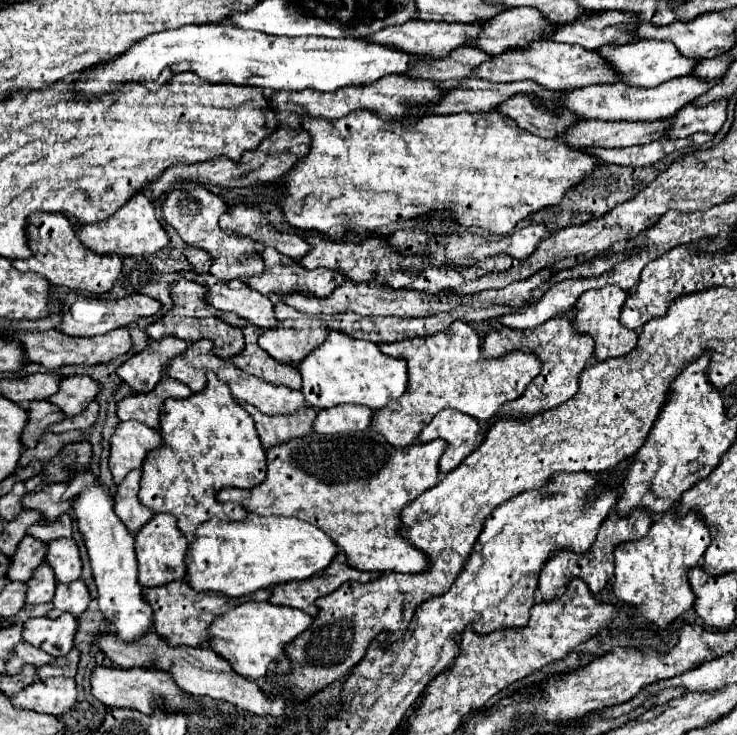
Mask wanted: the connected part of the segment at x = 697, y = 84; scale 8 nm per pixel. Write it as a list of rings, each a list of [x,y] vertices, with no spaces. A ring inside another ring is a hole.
[[[694,76],[668,80],[656,88],[628,88],[624,84],[594,84],[586,88],[560,92],[558,104],[570,108],[574,116],[582,116],[582,120],[666,120],[674,116],[682,106],[704,94],[710,86],[714,86],[714,82],[698,80]]]

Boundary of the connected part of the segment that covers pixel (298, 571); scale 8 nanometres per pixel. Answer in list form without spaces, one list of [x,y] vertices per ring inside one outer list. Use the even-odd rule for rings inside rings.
[[[248,514],[242,522],[226,522],[212,518],[198,526],[194,534],[194,542],[190,544],[190,550],[186,554],[186,566],[188,566],[188,584],[194,586],[198,592],[218,592],[228,598],[240,598],[254,594],[260,588],[274,588],[276,584],[286,584],[294,580],[306,580],[322,570],[328,568],[328,564],[338,554],[338,546],[320,530],[304,520],[296,520],[294,516],[258,516]]]

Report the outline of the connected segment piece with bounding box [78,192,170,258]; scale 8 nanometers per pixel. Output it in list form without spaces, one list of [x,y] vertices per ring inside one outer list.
[[[142,192],[134,194],[118,212],[114,212],[114,216],[96,224],[80,226],[78,238],[96,254],[118,254],[122,258],[124,256],[150,256],[162,250],[170,242],[168,232],[162,228],[160,220],[154,214],[154,204]]]

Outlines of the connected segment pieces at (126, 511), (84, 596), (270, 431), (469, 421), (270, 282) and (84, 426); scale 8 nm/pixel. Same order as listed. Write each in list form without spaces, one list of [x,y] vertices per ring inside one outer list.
[[[132,470],[118,486],[118,492],[114,496],[114,512],[124,522],[132,536],[136,536],[140,528],[152,518],[152,512],[140,504],[138,490],[140,490],[140,470]]]
[[[74,580],[72,584],[58,584],[52,602],[54,608],[50,610],[48,618],[58,618],[62,612],[72,612],[74,616],[80,616],[90,602],[88,586],[84,584],[84,580]]]
[[[244,404],[244,408],[254,418],[256,430],[264,448],[270,448],[272,444],[284,444],[284,442],[290,442],[292,438],[310,434],[312,422],[316,418],[316,412],[312,408],[298,410],[296,414],[290,414],[290,416],[266,416],[248,404]]]
[[[442,410],[418,436],[420,442],[429,442],[442,438],[448,448],[440,458],[440,472],[448,474],[462,464],[466,456],[470,456],[484,440],[484,426],[458,410]]]
[[[262,248],[262,258],[264,258],[264,264],[266,264],[266,272],[262,276],[256,276],[256,278],[248,278],[248,286],[258,290],[260,294],[264,296],[284,296],[284,294],[294,294],[294,292],[302,292],[302,294],[312,294],[312,296],[328,296],[330,292],[334,292],[336,286],[342,286],[344,284],[344,276],[338,274],[338,272],[330,272],[326,268],[316,268],[316,270],[306,270],[302,268],[298,262],[282,256],[278,250],[274,248]]]
[[[94,400],[92,404],[88,404],[88,408],[86,408],[82,414],[74,416],[74,418],[64,418],[62,422],[52,424],[52,426],[50,426],[50,430],[52,430],[52,432],[88,430],[88,428],[92,428],[92,426],[94,426],[94,422],[96,422],[96,418],[98,418],[98,410],[100,410],[100,404]]]

